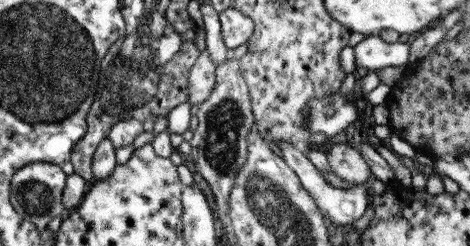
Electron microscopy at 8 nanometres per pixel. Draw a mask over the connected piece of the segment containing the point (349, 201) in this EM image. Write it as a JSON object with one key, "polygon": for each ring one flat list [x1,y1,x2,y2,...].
{"polygon":[[282,140,277,143,282,152,284,163,297,175,301,186,310,194,322,217,328,218,334,225,348,225,355,219,362,217,368,203,368,191,370,188,365,183,352,186,348,189,334,188,324,182,320,171,305,158,291,143]]}

